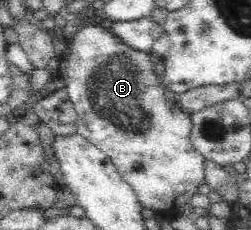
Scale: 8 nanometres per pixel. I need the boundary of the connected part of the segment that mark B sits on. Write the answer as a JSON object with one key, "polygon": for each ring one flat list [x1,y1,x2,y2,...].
{"polygon":[[84,21,70,40,70,48,63,80,70,103,76,108,78,134,107,156,122,179,132,187,142,208,158,213,174,208,178,214,190,212,190,200,198,194,199,186,206,184,206,160,191,141,191,114,178,107,176,94,172,100,167,97,172,92,168,91,162,76,155,72,151,52,136,50,120,41,112,30]]}

